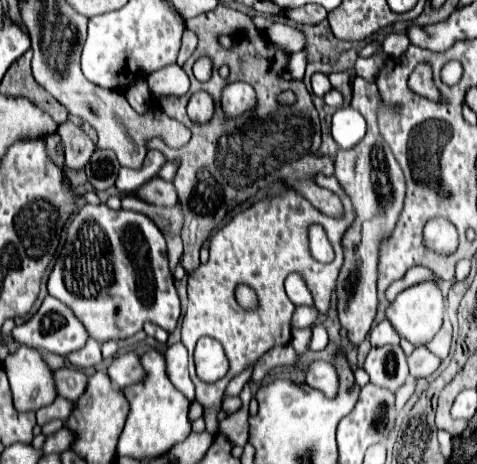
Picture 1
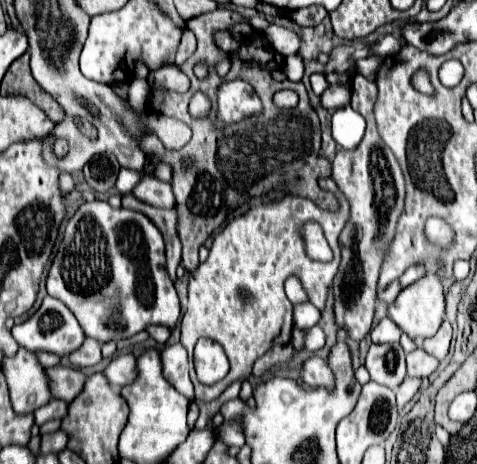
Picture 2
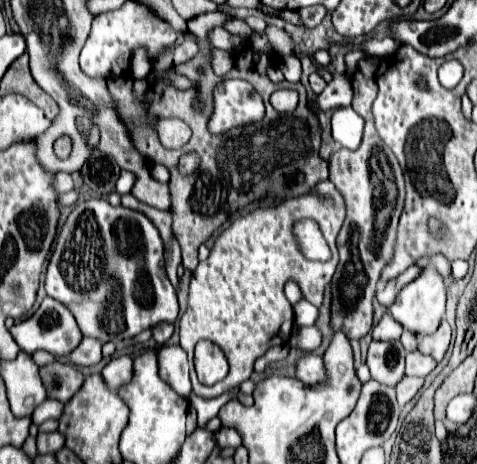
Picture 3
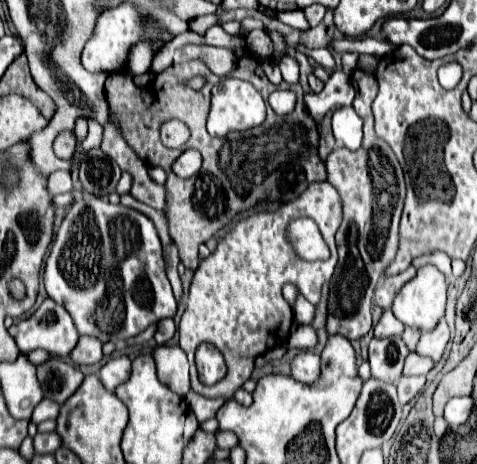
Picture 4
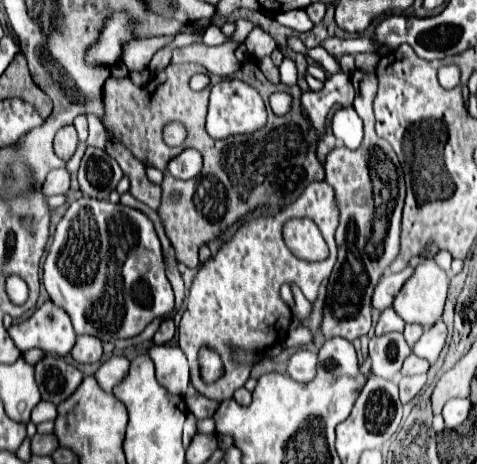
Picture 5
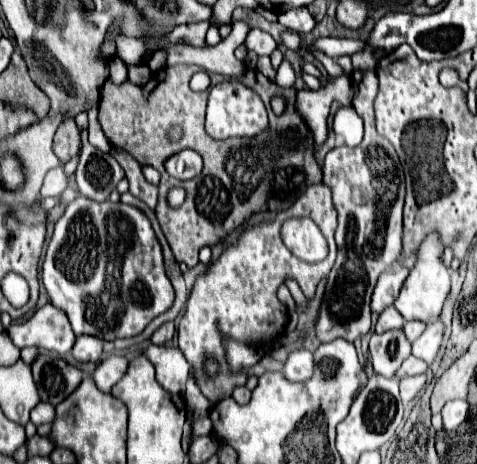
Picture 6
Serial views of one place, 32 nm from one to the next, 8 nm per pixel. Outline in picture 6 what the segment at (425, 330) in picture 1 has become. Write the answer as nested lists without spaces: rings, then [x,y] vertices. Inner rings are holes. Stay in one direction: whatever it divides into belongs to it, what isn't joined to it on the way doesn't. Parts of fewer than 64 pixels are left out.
[[[432,232],[432,236],[426,236],[424,244],[420,244],[420,248],[416,252],[416,264],[410,270],[406,282],[402,284],[400,296],[394,302],[394,306],[406,320],[430,322],[432,316],[436,316],[436,318],[440,316],[442,304],[450,292],[450,270],[444,266],[442,254],[444,254],[444,244],[440,242],[438,232]]]

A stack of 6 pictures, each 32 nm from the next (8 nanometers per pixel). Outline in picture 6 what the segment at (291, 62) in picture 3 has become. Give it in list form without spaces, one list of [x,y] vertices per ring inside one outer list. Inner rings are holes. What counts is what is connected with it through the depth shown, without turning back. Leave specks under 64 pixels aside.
[[[282,62],[280,64],[280,68],[276,70],[276,86],[280,86],[280,88],[290,88],[290,86],[294,86],[294,80],[296,80],[296,74],[294,74],[294,70],[292,70],[292,66],[288,64],[288,62]]]

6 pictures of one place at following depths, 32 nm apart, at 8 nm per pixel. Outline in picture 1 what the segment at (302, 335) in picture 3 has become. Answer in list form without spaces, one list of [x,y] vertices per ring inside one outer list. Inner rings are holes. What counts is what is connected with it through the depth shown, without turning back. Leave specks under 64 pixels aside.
[[[320,324],[314,326],[314,328],[312,328],[310,350],[322,350],[322,348],[326,348],[326,344],[328,344],[328,334],[326,334],[326,330],[324,330]]]

